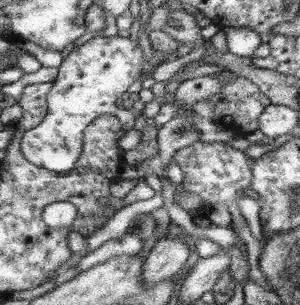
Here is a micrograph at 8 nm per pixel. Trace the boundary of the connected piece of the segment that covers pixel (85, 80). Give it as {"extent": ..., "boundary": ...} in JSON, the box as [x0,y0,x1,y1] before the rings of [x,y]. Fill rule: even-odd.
{"extent":[22,34,144,174],"boundary":[[[127,34],[115,37],[96,36],[74,50],[62,61],[58,77],[47,97],[48,115],[36,127],[23,135],[22,152],[37,167],[48,172],[66,174],[75,170],[83,151],[83,138],[88,126],[104,113],[112,113],[130,129],[135,115],[125,108],[118,109],[116,101],[128,87],[142,81],[144,53]]]}

